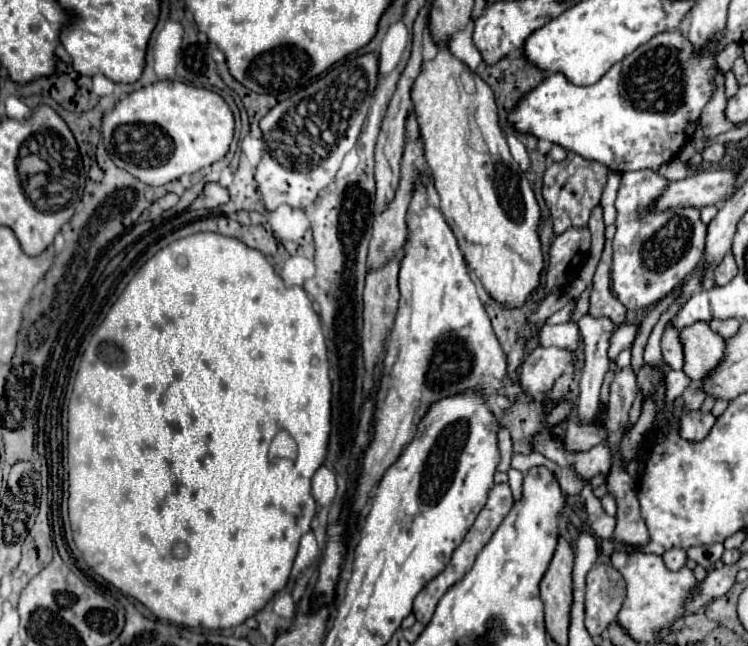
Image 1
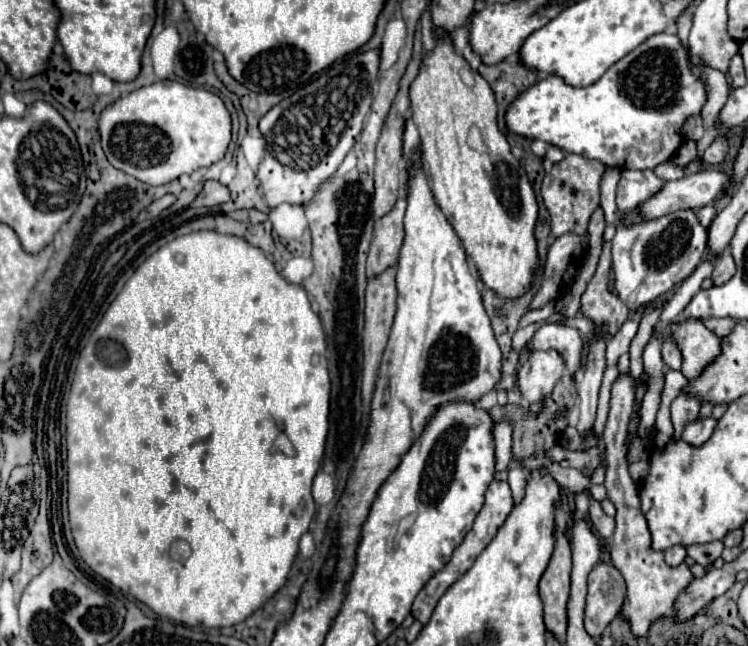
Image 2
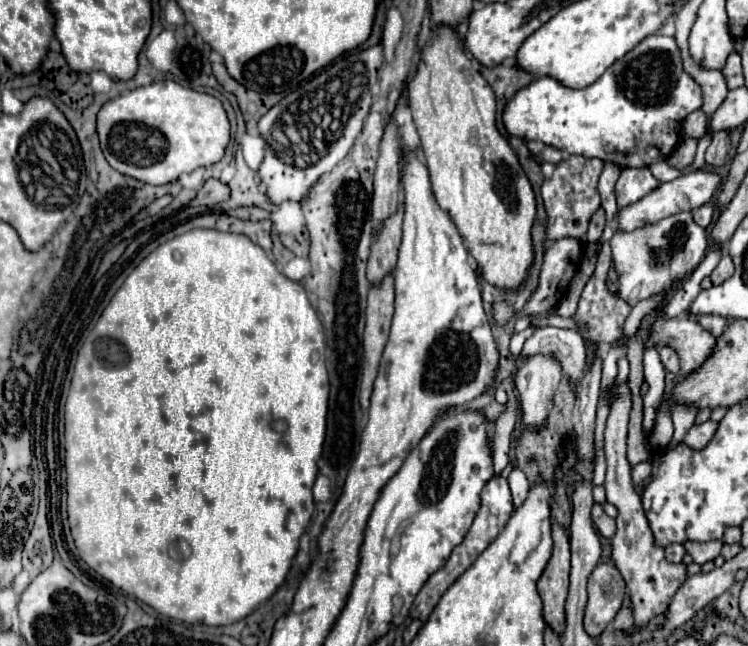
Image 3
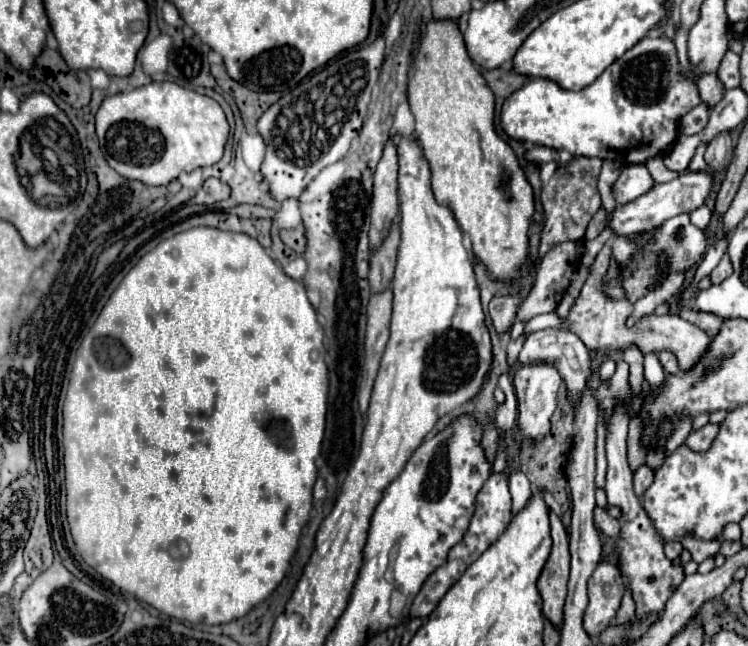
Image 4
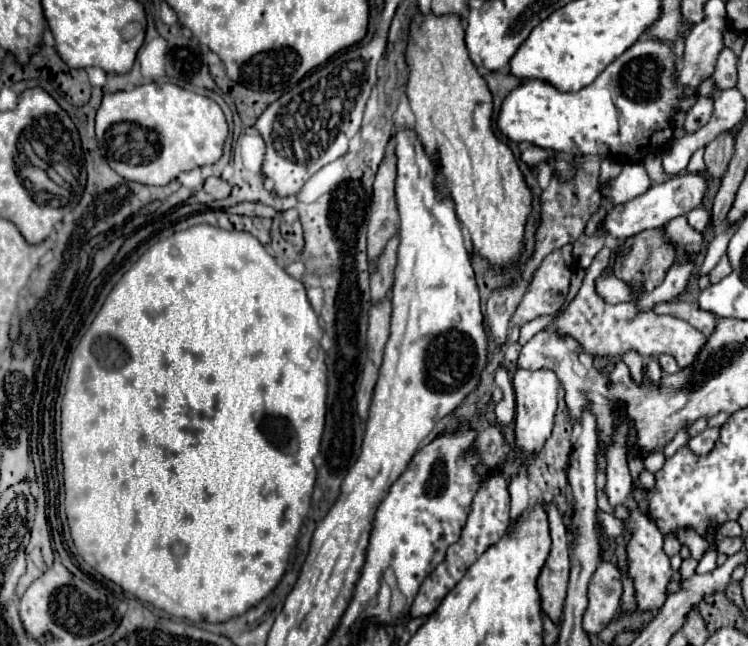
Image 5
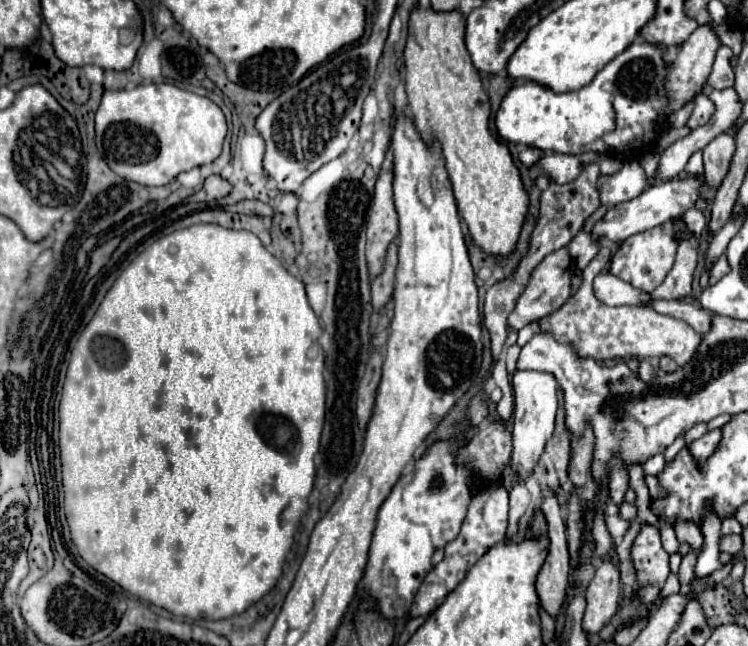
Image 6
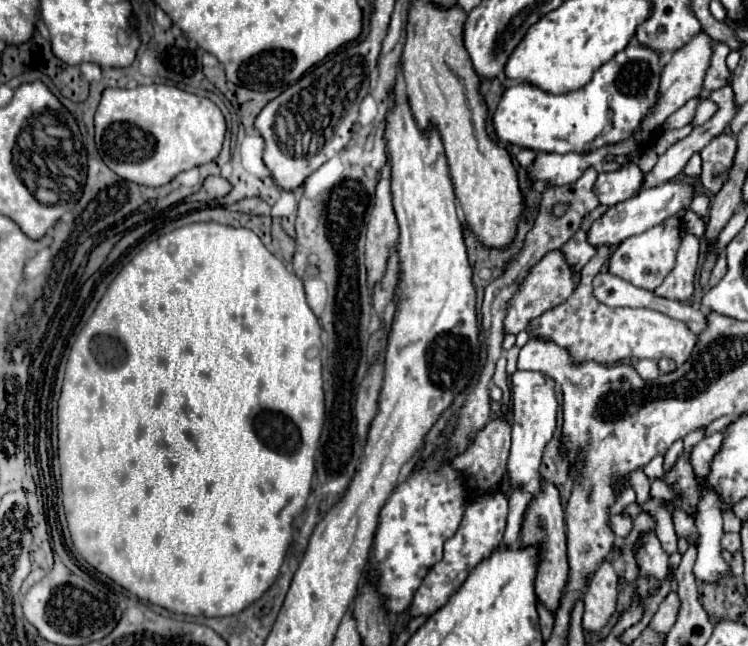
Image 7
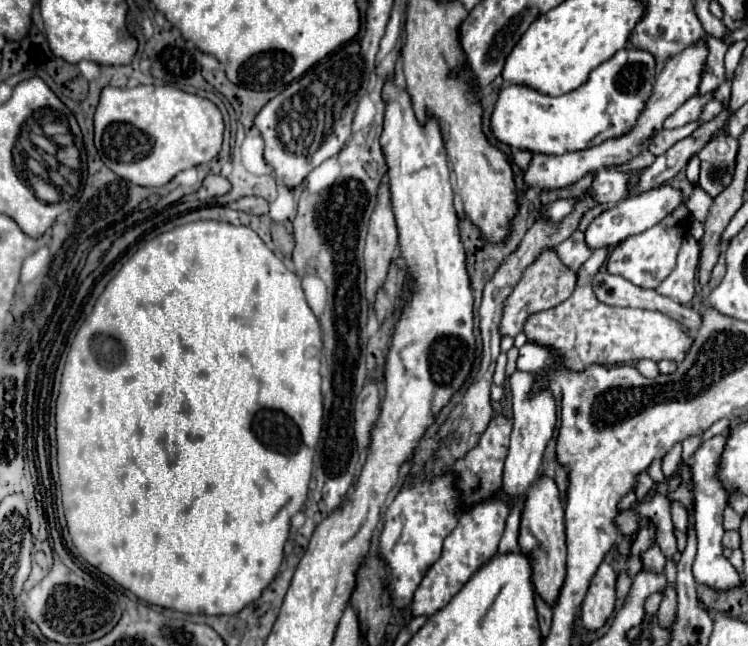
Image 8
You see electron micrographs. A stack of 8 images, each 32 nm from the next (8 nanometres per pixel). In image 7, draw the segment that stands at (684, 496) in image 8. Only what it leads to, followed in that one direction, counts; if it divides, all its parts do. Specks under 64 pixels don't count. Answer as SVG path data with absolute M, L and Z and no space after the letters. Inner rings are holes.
M653 479L651 480L650 496L652 498L670 500L670 498L678 498L680 496L680 490L671 490L663 480Z

